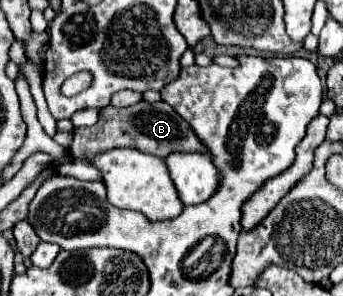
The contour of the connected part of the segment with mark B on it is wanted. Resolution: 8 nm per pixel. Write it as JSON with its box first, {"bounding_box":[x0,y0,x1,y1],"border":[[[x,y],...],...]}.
{"bounding_box":[68,100,212,160],"border":[[[140,100],[138,104],[128,108],[114,108],[114,106],[102,108],[100,120],[94,126],[74,128],[74,140],[68,148],[68,154],[72,160],[80,160],[80,158],[84,160],[84,158],[94,158],[112,148],[136,148],[140,152],[154,154],[158,158],[166,158],[174,152],[200,152],[200,154],[212,156],[210,150],[194,134],[190,124],[184,118],[180,118],[162,100],[154,104]]]}

